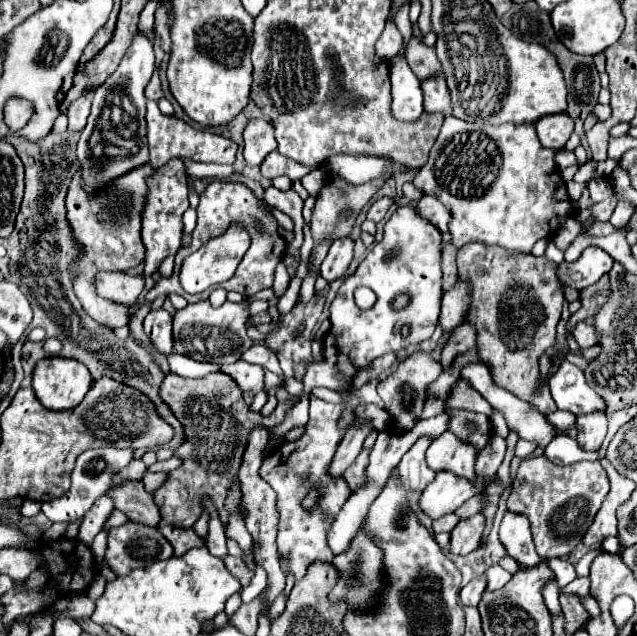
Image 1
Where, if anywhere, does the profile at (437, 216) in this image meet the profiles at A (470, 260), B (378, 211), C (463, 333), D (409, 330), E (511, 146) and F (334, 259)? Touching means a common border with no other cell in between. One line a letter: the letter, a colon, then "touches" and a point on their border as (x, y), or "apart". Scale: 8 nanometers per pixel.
A: apart
B: apart
C: apart
D: touches (426, 220)
E: touches (443, 205)
F: apart

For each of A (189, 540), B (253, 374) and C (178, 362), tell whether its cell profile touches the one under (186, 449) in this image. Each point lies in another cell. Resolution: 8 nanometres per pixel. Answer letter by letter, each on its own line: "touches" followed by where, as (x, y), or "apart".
A: touches (176, 526)
B: touches (233, 380)
C: touches (194, 377)

